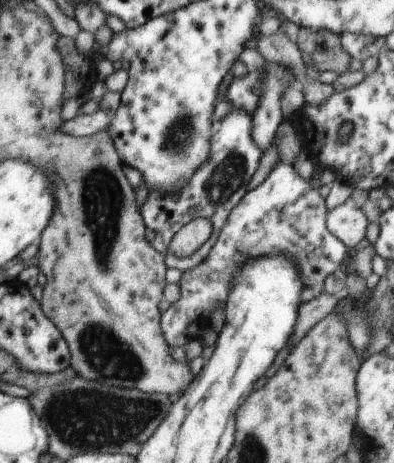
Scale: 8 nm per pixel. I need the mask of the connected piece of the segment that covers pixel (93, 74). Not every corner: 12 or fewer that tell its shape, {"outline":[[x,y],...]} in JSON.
{"outline":[[61,37],[65,65],[65,95],[90,92],[99,80],[98,63],[81,55],[74,39]]}

